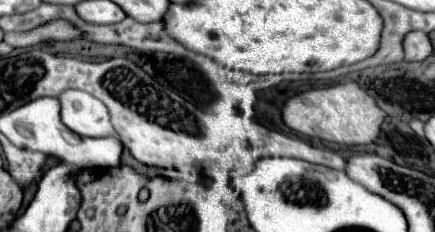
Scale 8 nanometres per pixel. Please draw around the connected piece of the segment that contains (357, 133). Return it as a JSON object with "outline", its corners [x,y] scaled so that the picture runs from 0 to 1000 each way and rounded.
{"outline":[[[816,349],[687,401],[669,418],[651,461],[651,522],[678,573],[784,625],[844,625],[821,608],[862,608],[876,573],[876,530],[885,522],[885,504],[890,487]]]}

